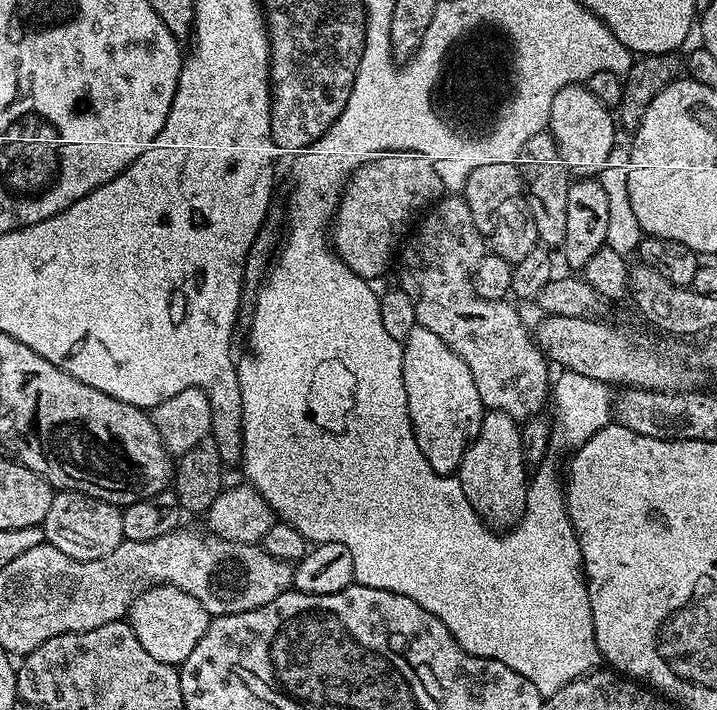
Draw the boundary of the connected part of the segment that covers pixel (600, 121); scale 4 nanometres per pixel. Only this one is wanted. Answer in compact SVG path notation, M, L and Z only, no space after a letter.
M583 83L568 84L554 94L547 131L551 132L562 154L562 162L576 178L599 177L606 166L606 158L610 158L610 150L618 143L618 124L613 113L602 106Z

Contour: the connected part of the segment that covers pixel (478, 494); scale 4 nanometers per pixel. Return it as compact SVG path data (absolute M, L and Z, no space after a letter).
M485 411L480 432L466 450L458 469L462 494L484 519L485 524L497 530L516 527L526 510L526 494L530 479L523 456L521 425L505 412Z

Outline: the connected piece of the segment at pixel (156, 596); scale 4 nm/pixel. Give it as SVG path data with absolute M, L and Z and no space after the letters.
M158 584L146 589L133 600L130 609L132 629L138 642L142 642L146 654L158 658L158 662L173 666L179 666L186 658L190 658L190 650L194 650L194 646L198 646L198 638L206 634L209 619L208 611L202 606L202 602L198 602L198 598L194 598L188 592L178 590L173 584Z

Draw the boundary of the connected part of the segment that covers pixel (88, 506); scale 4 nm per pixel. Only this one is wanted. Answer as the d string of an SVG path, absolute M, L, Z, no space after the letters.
M57 491L50 502L50 510L46 510L42 527L47 543L62 550L62 554L70 554L70 558L79 560L106 558L106 554L114 550L114 546L125 540L122 534L121 509L115 504L102 502L81 492Z

